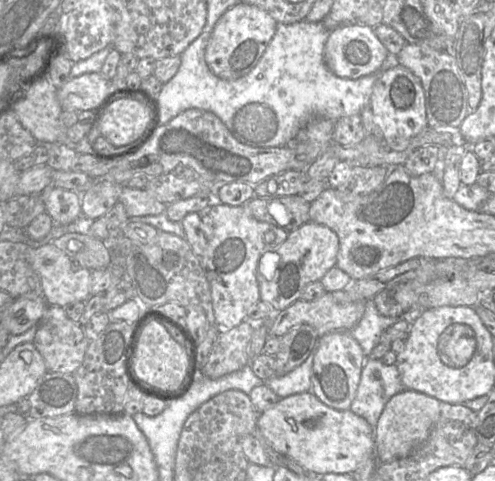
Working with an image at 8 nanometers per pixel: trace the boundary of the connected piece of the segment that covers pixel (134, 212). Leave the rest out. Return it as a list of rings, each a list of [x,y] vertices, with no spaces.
[[[124,185],[119,196],[128,217],[141,217],[165,213],[167,204],[161,202],[146,189],[134,189]]]

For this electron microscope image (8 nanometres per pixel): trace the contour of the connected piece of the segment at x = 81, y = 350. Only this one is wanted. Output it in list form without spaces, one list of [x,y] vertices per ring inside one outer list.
[[[47,305],[38,323],[33,344],[42,355],[49,372],[73,374],[83,362],[89,340],[83,326],[69,319],[63,307]]]

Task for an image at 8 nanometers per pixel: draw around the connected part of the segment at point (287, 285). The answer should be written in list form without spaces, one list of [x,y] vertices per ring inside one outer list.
[[[308,221],[288,233],[287,239],[275,251],[264,253],[257,267],[260,300],[268,303],[273,311],[286,309],[301,299],[304,288],[323,276],[337,264],[339,238],[329,227]]]

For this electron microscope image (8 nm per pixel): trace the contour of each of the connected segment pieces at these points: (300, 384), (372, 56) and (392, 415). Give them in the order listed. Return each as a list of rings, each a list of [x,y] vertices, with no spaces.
[[[317,345],[306,360],[285,375],[274,375],[264,381],[279,398],[311,391],[311,375]]]
[[[363,24],[340,25],[330,31],[324,46],[324,62],[340,78],[358,79],[377,71],[388,51],[375,35],[373,28]]]
[[[404,389],[393,395],[378,419],[374,429],[375,457],[379,463],[404,458],[413,453],[428,437],[440,416],[438,399],[424,393]]]

